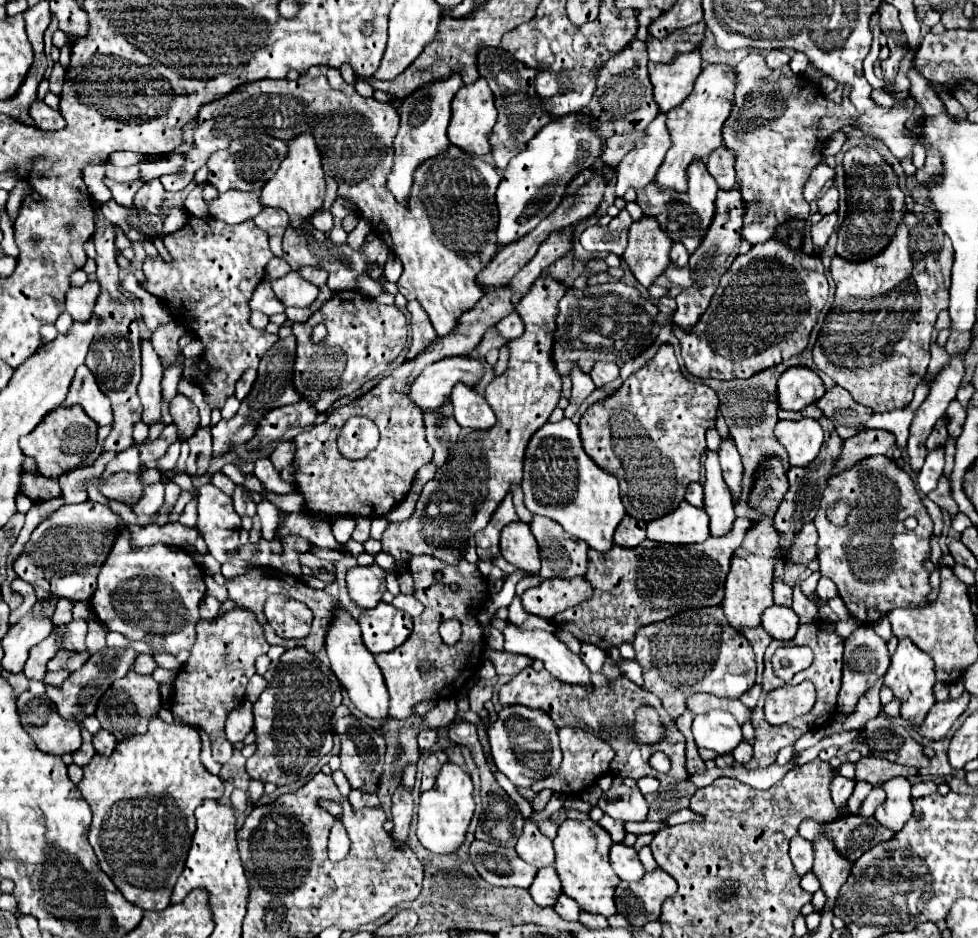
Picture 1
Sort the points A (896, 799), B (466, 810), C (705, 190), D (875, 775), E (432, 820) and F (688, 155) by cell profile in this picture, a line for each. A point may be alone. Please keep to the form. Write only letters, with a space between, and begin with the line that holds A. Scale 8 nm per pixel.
A
B E
C
D
F

